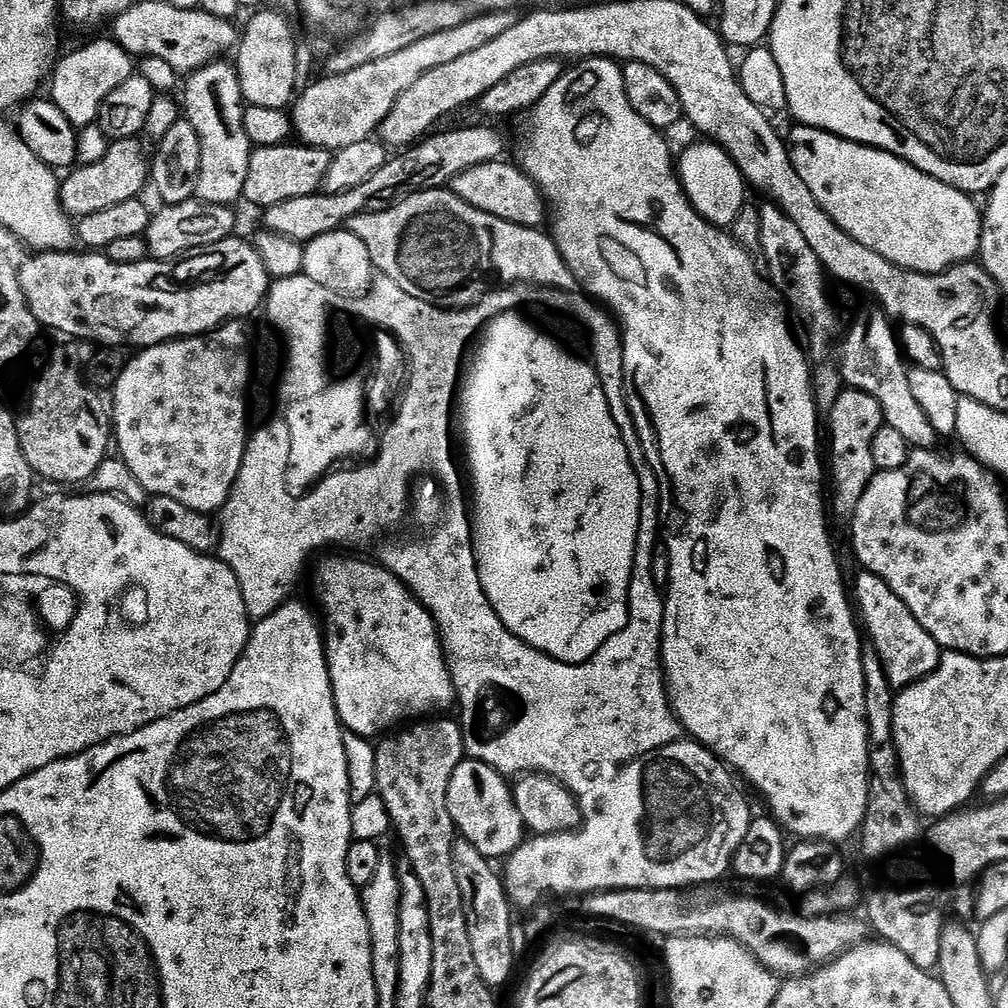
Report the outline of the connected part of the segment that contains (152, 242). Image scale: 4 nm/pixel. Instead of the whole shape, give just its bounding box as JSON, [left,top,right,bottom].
[146,198,236,262]

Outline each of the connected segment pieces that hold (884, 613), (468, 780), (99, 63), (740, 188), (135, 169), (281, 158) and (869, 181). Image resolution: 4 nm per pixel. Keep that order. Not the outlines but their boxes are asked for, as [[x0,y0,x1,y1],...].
[[854,570,942,690],[448,758,526,858],[50,39,134,130],[677,141,748,228],[60,139,148,218],[243,142,333,210],[790,126,984,273]]

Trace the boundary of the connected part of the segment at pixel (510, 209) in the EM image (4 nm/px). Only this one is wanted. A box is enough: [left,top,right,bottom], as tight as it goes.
[450,163,546,228]

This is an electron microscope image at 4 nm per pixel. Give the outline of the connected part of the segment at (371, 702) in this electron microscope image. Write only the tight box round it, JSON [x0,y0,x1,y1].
[316,556,457,738]

